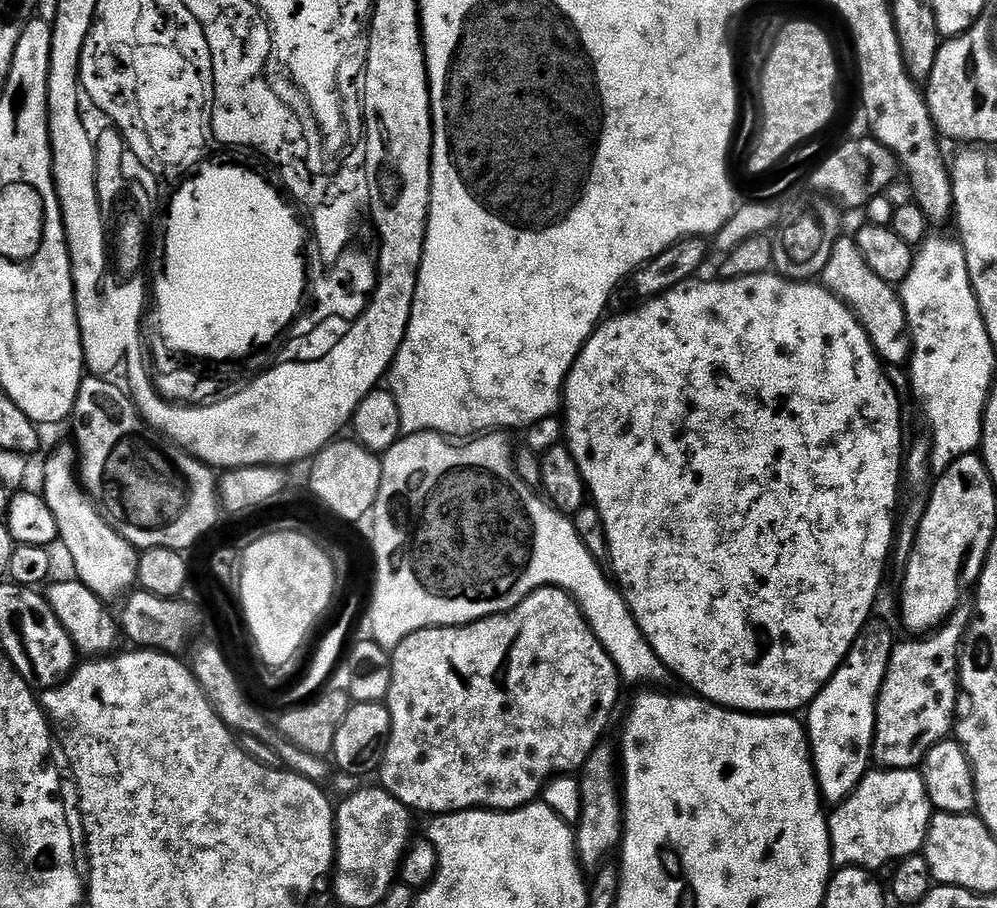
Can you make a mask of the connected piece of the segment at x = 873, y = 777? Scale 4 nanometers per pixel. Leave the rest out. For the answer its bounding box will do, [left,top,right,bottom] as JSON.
[827,770,922,855]

